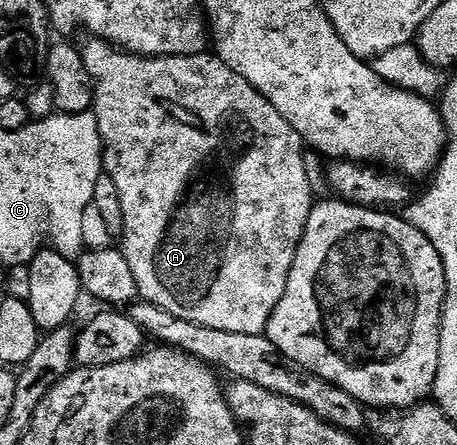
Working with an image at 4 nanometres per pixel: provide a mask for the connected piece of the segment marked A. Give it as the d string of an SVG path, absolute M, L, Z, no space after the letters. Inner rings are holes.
M87 38L81 44L81 51L85 70L89 70L95 91L93 111L97 118L99 137L103 139L105 175L113 178L121 198L121 214L125 214L121 251L129 262L129 270L133 270L140 297L153 306L161 306L161 310L169 310L169 314L185 322L197 322L197 326L229 330L232 334L264 335L277 302L281 302L285 294L287 279L313 207L303 139L285 118L281 118L281 114L277 114L277 110L273 110L270 102L256 88L249 86L241 74L225 66L225 62L221 62L217 55L135 56L132 52L125 52L122 48L115 48L94 38Z

